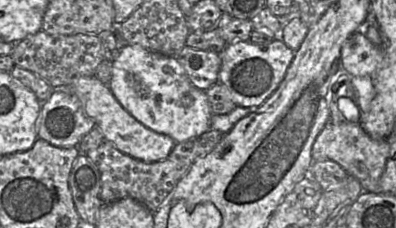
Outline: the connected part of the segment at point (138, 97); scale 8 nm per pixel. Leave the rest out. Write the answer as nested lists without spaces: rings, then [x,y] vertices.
[[[123,43],[119,55],[112,62],[109,88],[117,101],[138,121],[155,132],[170,136],[176,143],[199,136],[210,129],[213,113],[206,92],[193,85],[177,57],[152,52],[137,44]]]

